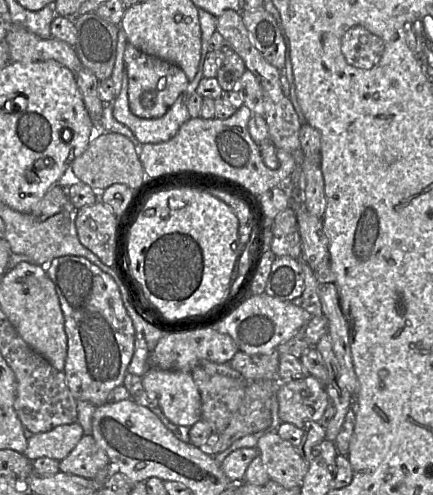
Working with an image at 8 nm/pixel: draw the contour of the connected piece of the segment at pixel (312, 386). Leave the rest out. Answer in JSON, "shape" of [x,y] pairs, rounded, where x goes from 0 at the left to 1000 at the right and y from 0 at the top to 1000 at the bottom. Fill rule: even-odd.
{"shape":[[[716,756],[649,774],[640,790],[640,810],[649,851],[695,867],[711,853],[737,853],[762,818],[751,780]]]}

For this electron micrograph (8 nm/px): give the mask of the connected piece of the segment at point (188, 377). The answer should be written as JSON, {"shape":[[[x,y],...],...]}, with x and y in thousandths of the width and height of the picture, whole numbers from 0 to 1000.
{"shape":[[[346,745],[328,762],[330,788],[358,802],[374,832],[397,855],[439,865],[467,840],[464,800],[443,756],[436,752]]]}

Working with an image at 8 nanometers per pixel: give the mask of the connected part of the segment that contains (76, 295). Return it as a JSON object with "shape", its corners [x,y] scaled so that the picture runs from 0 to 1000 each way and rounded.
{"shape":[[[143,517],[122,523],[104,543],[125,572],[148,636],[155,679],[148,756],[157,782],[176,810],[201,810],[217,822],[233,820],[249,812],[249,800],[263,784],[284,778],[312,703],[307,648],[286,620],[279,590],[261,562],[203,523],[185,517]]]}

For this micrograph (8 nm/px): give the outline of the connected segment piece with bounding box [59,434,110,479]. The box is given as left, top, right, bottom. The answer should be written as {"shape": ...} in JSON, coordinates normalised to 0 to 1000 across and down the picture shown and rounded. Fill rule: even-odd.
{"shape":[[[192,879],[155,923],[136,933],[143,956],[215,968],[252,937],[242,911],[210,879]]]}

